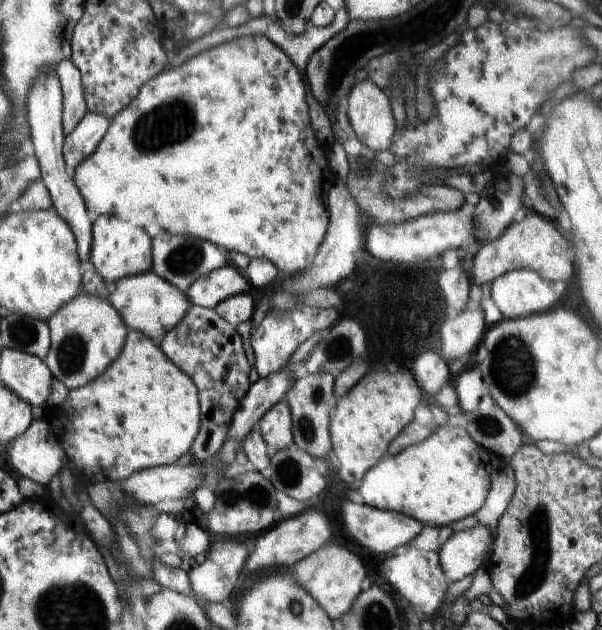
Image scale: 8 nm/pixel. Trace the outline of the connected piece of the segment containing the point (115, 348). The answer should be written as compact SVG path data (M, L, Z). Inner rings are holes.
M85 289L69 305L62 306L46 325L50 330L50 349L48 357L44 360L50 367L51 374L54 378L63 382L67 390L79 389L94 381L95 378L103 374L103 370L119 356L123 345L126 342L126 336L129 329L123 322L118 310L109 305L107 300L90 295Z

